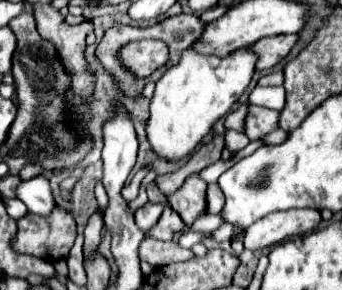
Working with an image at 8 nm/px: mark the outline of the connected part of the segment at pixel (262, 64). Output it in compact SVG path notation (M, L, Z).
M297 34L269 36L269 38L261 38L259 42L255 42L253 44L253 50L259 54L257 70L269 70L275 64L279 64L293 50L293 46L297 42L299 42L299 36Z

